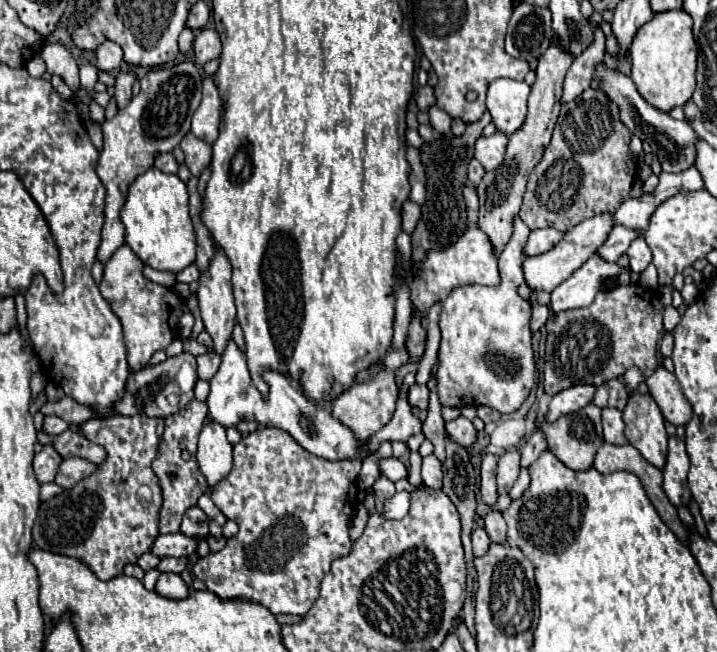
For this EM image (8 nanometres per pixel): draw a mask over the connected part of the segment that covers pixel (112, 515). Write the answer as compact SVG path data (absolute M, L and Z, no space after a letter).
M112 416L102 420L88 420L80 426L80 434L84 434L90 442L104 446L108 458L98 466L98 472L90 478L76 484L72 490L64 490L48 502L40 504L38 518L34 522L34 544L40 550L72 556L82 560L100 580L110 580L122 574L126 564L136 564L136 560L150 552L152 540L158 536L158 512L162 506L162 494L158 486L158 478L150 468L150 462L156 456L160 436L164 430L164 420L146 418L146 416Z

